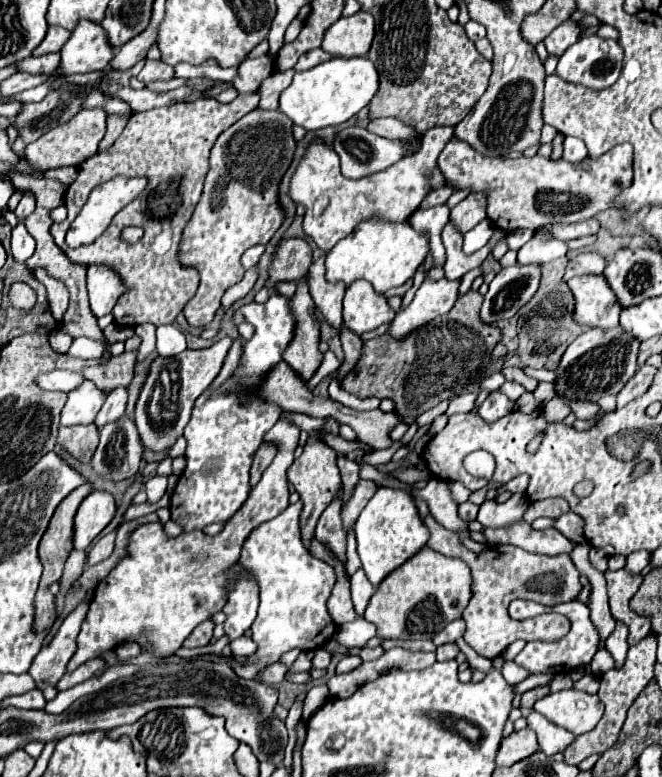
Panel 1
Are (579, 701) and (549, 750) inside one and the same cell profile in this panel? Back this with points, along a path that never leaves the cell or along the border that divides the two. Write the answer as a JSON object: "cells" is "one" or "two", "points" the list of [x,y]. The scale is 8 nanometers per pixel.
{"cells":"two","points":[[534,711],[539,712],[542,716],[548,718],[550,722],[566,728],[566,730],[576,735]]}

